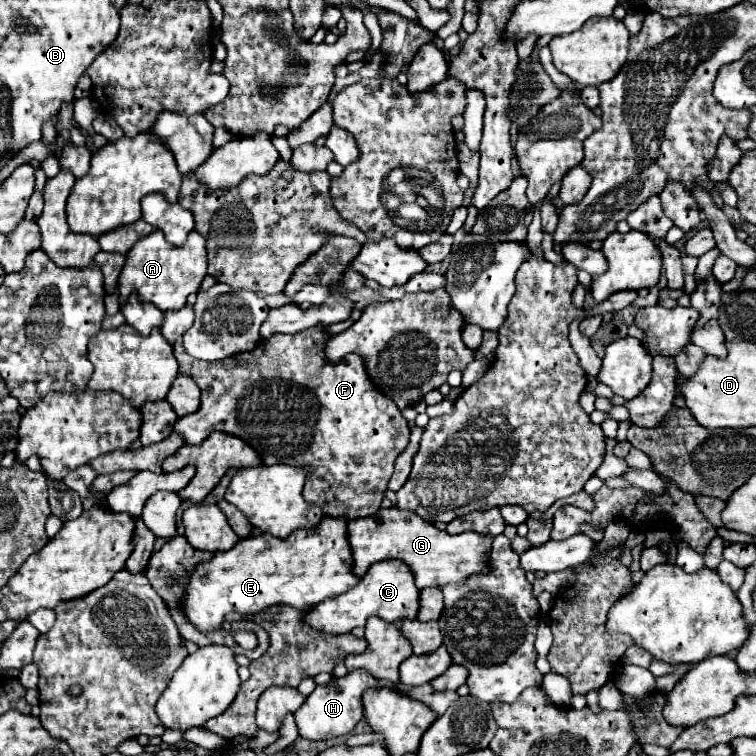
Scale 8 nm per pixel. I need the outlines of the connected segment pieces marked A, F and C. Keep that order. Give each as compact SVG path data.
M154 230L152 236L146 236L128 252L126 264L120 272L118 286L120 286L120 302L124 302L134 290L140 294L142 300L154 304L162 312L180 310L186 304L186 298L192 292L198 292L202 278L206 276L206 242L196 230L188 234L184 246L172 246L166 242L160 230Z
M318 324L292 336L274 334L260 340L254 350L230 356L228 360L216 360L216 364L194 360L190 376L202 390L202 404L194 414L182 416L174 430L186 438L186 444L200 444L214 430L228 432L256 448L264 464L272 466L282 462L302 466L308 470L304 498L310 504L318 504L326 516L346 516L348 520L356 520L380 510L380 502L388 490L388 480L394 472L394 460L408 446L410 428L396 404L374 388L368 378L364 358L348 354L336 364L326 358L324 348L328 338L330 334L326 334L324 326Z
M394 558L394 560L372 564L372 568L360 580L360 584L356 584L354 588L350 588L340 596L328 598L318 606L314 606L306 616L306 624L328 634L346 634L346 632L352 632L352 628L356 626L366 626L366 620L370 616L380 616L382 620L388 620L388 622L416 618L420 608L418 602L420 602L420 588L414 584L410 566L404 560Z

